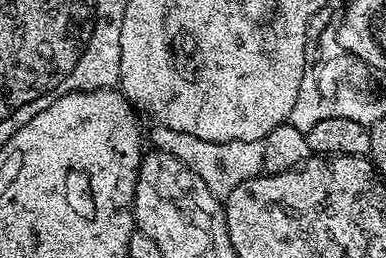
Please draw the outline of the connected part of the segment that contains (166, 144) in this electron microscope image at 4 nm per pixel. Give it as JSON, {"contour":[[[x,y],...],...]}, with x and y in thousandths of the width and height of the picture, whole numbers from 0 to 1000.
{"contour":[[[420,481],[394,492],[391,554],[407,581],[443,593],[497,655],[510,682],[549,736],[554,756],[583,764],[596,756],[601,733],[642,702],[653,686],[676,674],[681,640],[681,562],[676,543],[653,547],[591,547],[549,550],[526,547],[497,519],[466,516],[464,504],[435,500]]]}

